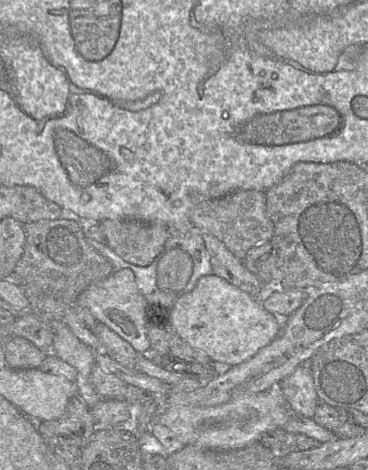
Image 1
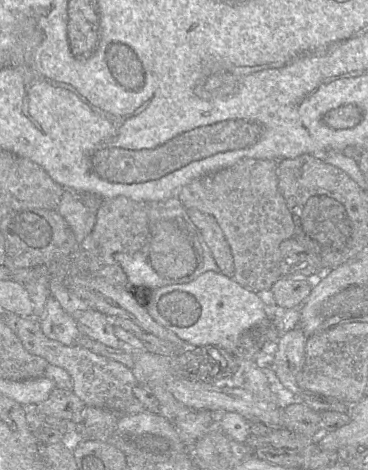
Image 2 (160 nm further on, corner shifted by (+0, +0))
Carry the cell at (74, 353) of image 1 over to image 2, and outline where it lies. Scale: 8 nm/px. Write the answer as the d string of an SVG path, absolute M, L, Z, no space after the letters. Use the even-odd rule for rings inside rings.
M52 296L48 298L43 315L39 319L44 335L66 346L77 345L82 334L74 317L68 314Z

